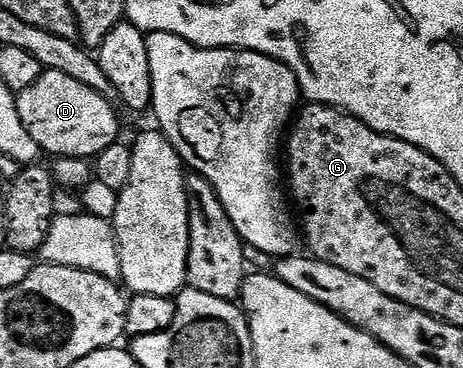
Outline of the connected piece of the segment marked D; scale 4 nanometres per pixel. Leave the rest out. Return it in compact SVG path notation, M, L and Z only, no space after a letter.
M46 70L17 99L20 120L28 128L28 136L36 140L39 151L47 150L58 158L93 160L108 144L119 141L118 114L110 107L111 99L80 84L80 80L72 80L72 76L64 76L64 72Z

